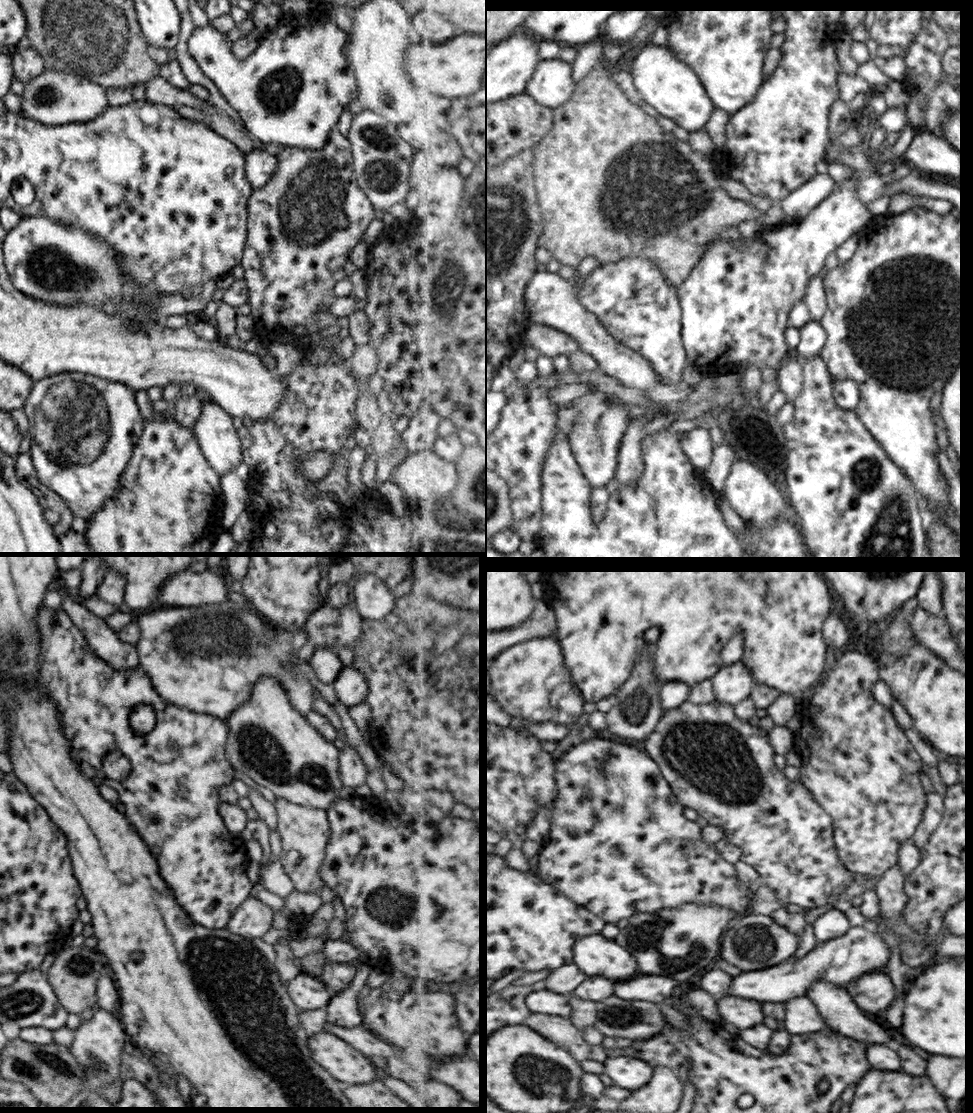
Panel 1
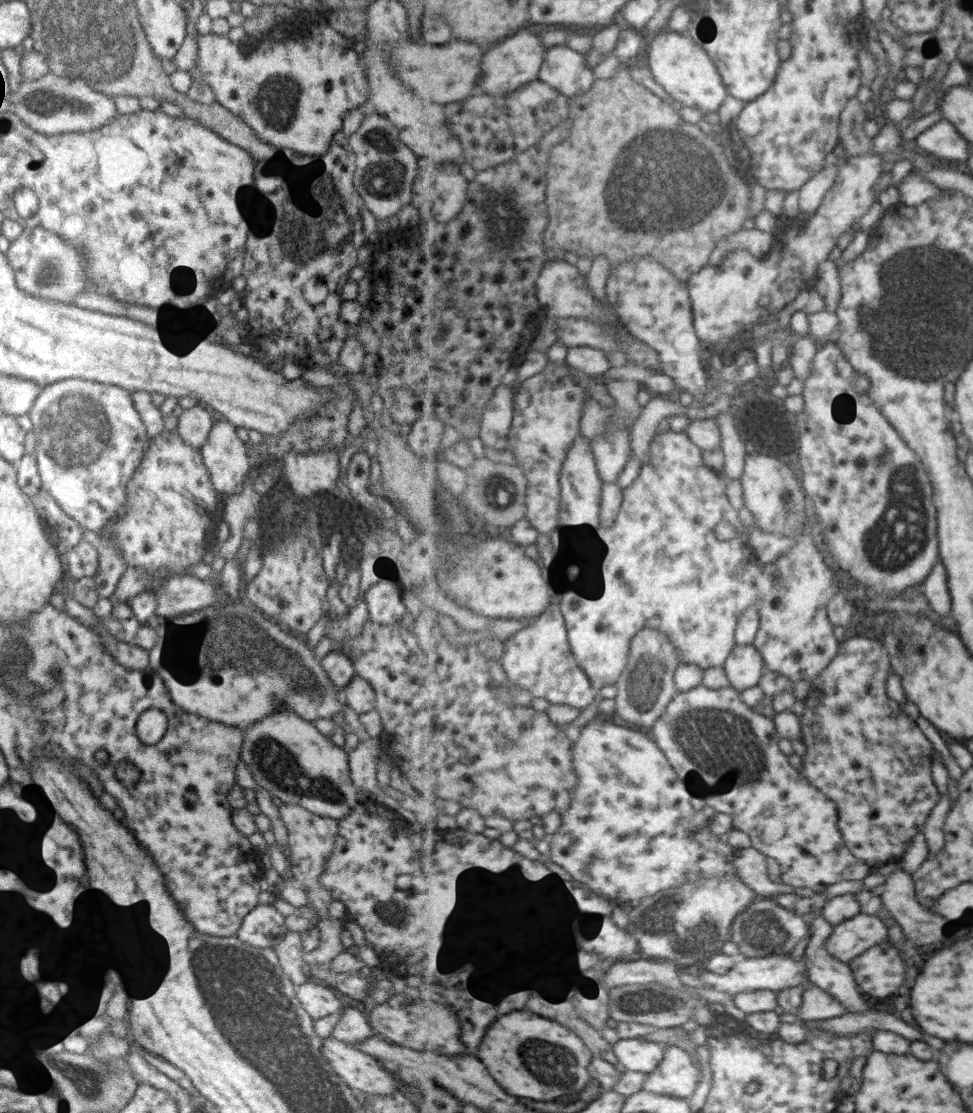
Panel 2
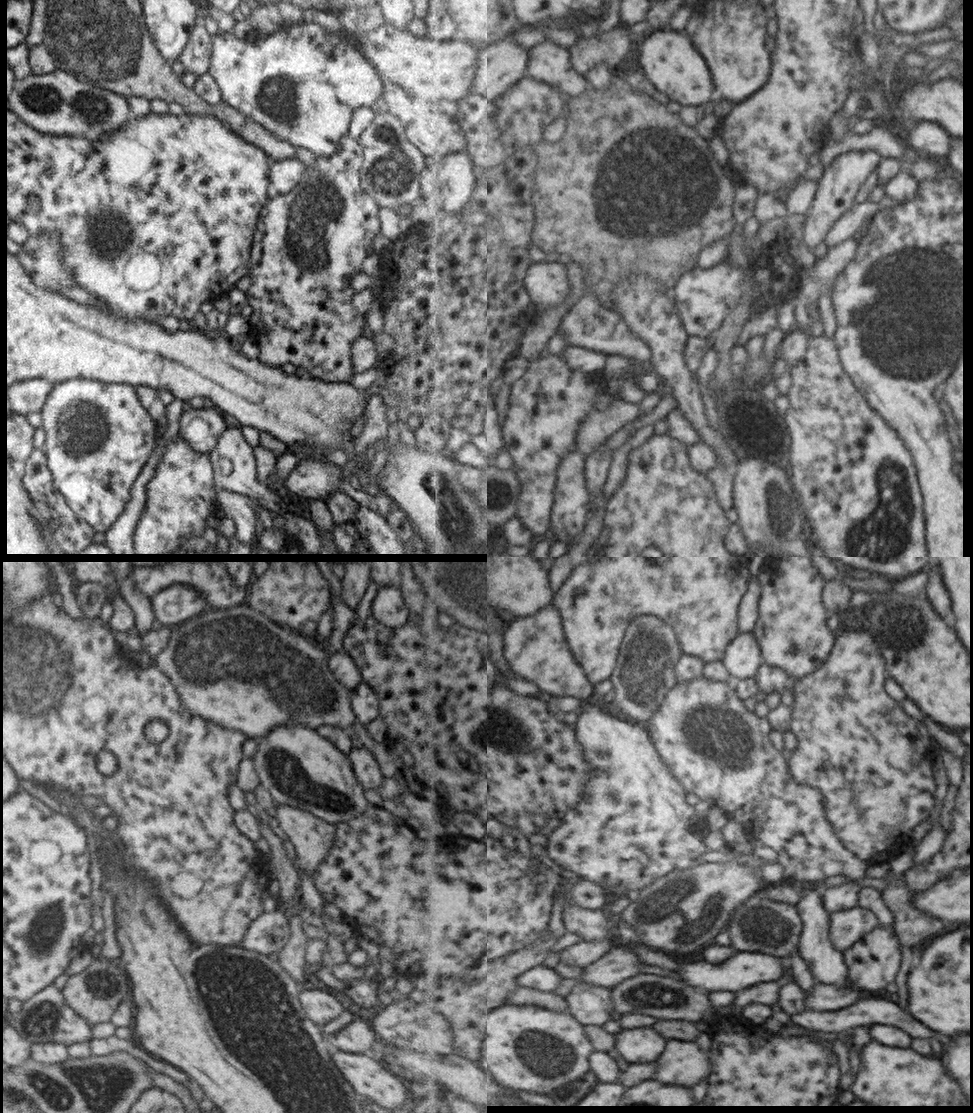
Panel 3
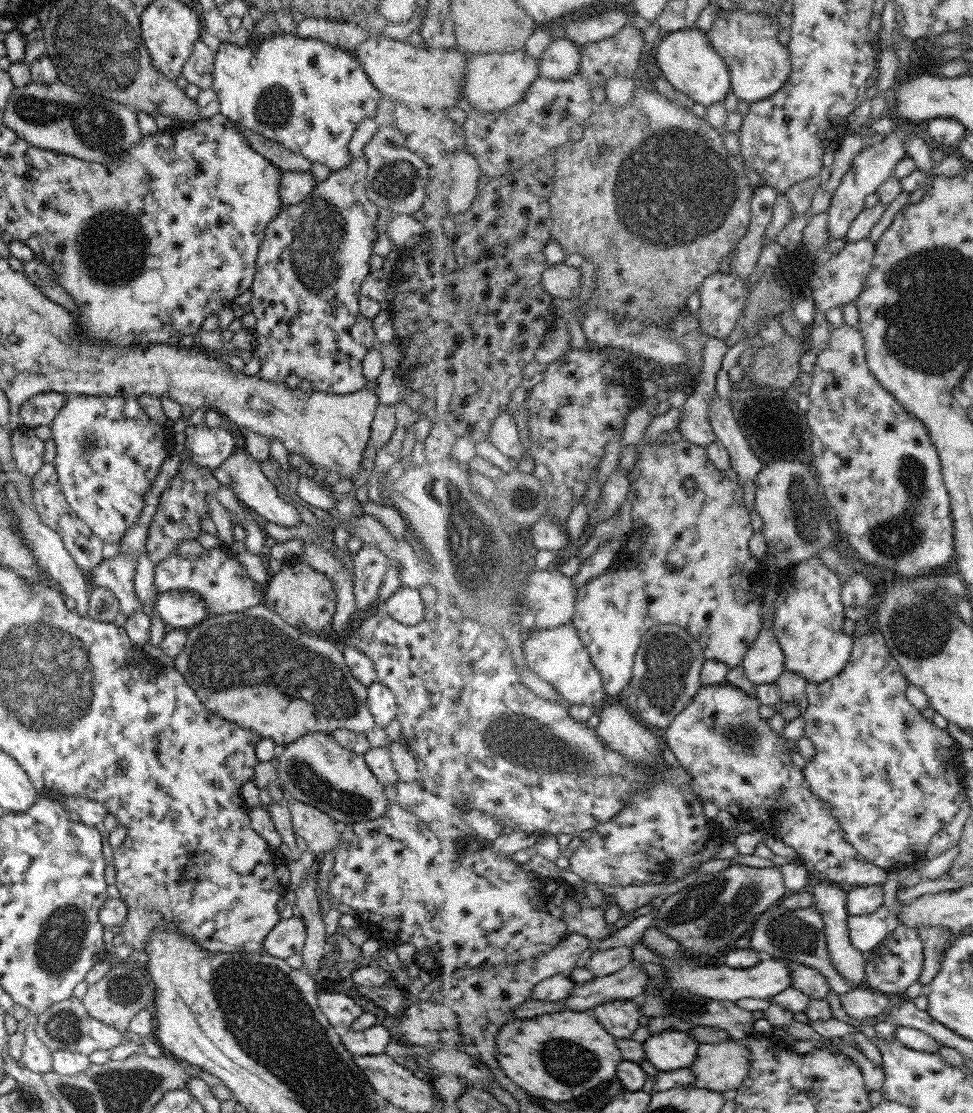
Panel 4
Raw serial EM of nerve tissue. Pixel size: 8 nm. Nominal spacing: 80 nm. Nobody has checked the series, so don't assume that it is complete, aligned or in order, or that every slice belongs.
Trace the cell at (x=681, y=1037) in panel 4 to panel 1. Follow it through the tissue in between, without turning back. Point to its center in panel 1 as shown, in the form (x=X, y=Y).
(x=631, y=1074)

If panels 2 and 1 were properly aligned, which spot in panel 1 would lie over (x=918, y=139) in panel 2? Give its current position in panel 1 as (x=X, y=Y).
(x=904, y=149)

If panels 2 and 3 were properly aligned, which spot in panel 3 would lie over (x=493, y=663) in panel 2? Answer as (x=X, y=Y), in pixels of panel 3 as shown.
(x=490, y=656)

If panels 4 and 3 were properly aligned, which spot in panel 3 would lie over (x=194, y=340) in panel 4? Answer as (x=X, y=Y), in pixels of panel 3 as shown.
(x=189, y=330)

